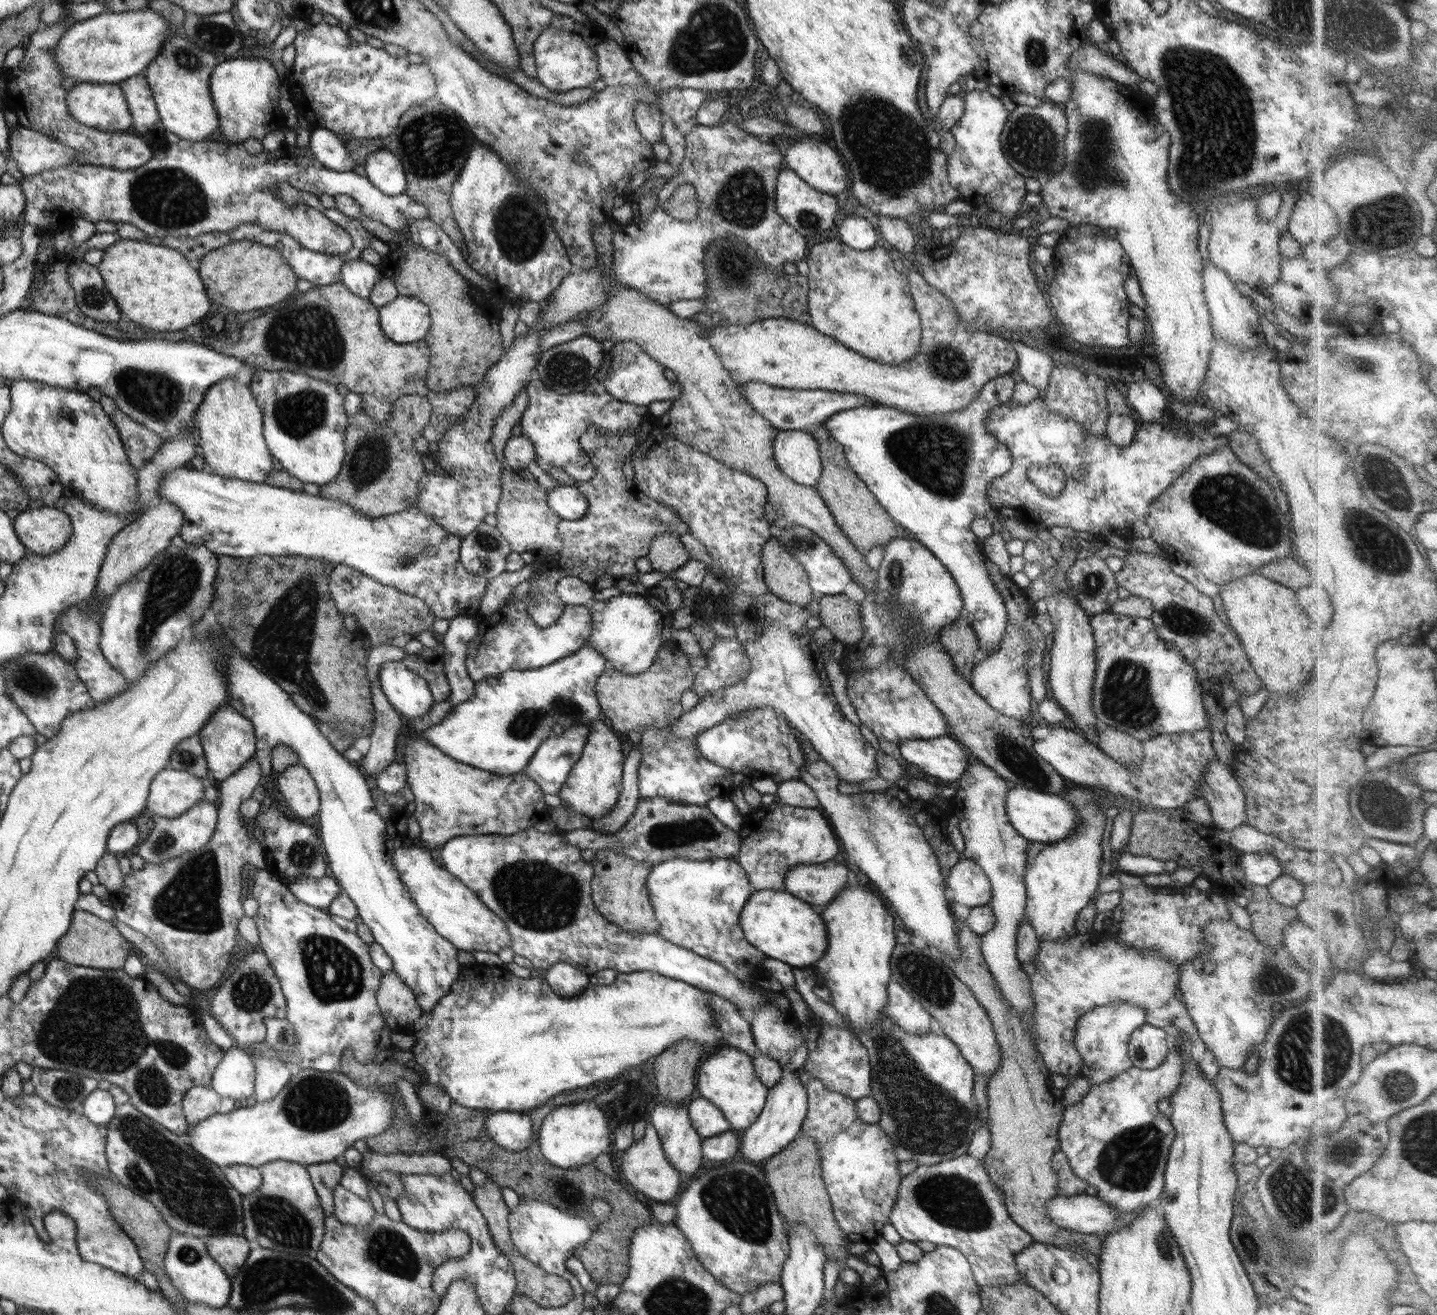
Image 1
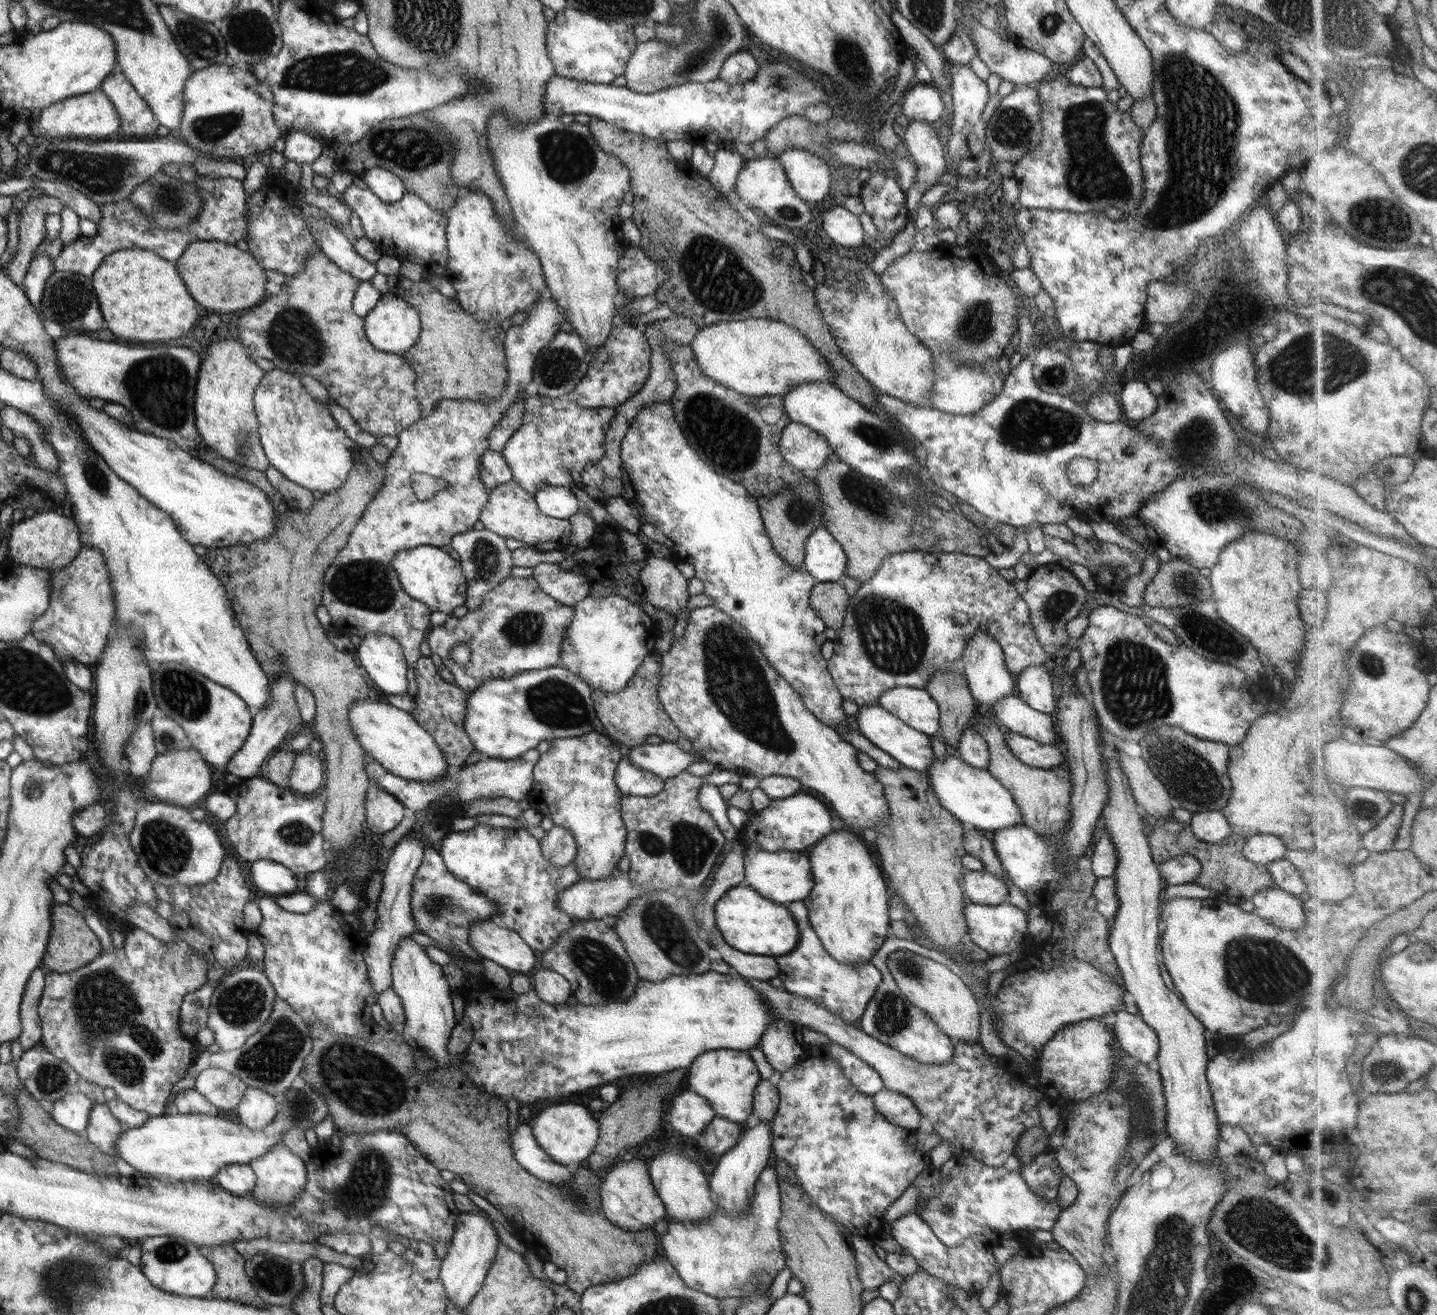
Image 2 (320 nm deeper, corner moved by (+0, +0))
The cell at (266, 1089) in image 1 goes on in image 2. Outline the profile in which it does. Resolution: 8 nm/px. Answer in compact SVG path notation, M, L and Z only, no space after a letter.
M248 1088L238 1107L239 1122L250 1130L261 1130L277 1118L279 1097L254 1088Z

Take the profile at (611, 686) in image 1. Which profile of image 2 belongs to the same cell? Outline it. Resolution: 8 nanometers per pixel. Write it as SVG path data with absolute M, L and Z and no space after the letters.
M650 652L640 663L624 691L618 693L592 692L591 697L594 701L596 716L603 727L604 734L613 741L620 742L624 746L635 747L644 743L648 736L660 736L668 742L676 742L677 738L681 736L678 727L666 714L665 708L658 698L661 668L661 653Z

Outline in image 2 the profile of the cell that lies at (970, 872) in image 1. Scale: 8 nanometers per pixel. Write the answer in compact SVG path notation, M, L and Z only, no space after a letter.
M966 870L961 878L966 901L986 906L1006 903L1009 898L1007 884L986 870Z

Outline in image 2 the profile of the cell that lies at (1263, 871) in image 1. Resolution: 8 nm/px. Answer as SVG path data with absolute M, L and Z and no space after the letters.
M1257 834L1246 838L1243 853L1251 863L1266 865L1284 859L1288 849L1283 840L1277 836Z

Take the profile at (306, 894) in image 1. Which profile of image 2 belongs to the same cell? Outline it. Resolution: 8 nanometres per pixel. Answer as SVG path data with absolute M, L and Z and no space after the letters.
M256 860L250 866L250 880L258 890L268 894L298 893L298 879L285 865L274 861Z

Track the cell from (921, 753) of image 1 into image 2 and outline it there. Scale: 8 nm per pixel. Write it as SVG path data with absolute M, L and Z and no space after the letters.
M859 705L857 715L854 716L854 726L874 746L895 758L901 766L915 771L925 771L932 762L934 754L931 747L930 735L918 732L894 713L888 712L882 705Z

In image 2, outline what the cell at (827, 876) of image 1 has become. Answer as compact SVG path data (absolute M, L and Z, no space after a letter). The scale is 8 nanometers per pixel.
M748 848L744 863L744 883L753 888L760 896L786 905L787 903L803 901L813 887L812 871L806 854L792 851L770 852L764 849Z

